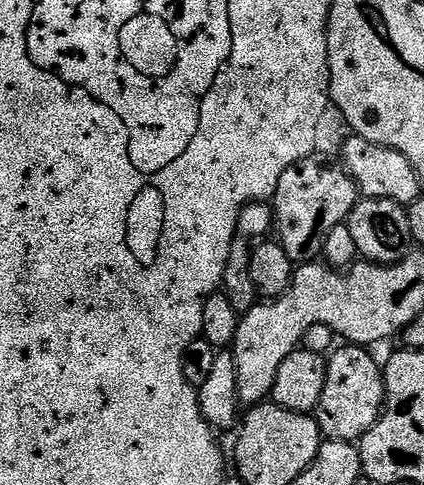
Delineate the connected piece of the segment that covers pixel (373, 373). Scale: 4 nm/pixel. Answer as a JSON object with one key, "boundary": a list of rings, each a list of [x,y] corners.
{"boundary":[[[340,345],[327,356],[326,385],[314,412],[316,424],[325,440],[356,443],[380,419],[386,398],[384,372],[368,351],[371,350],[360,345]]]}

